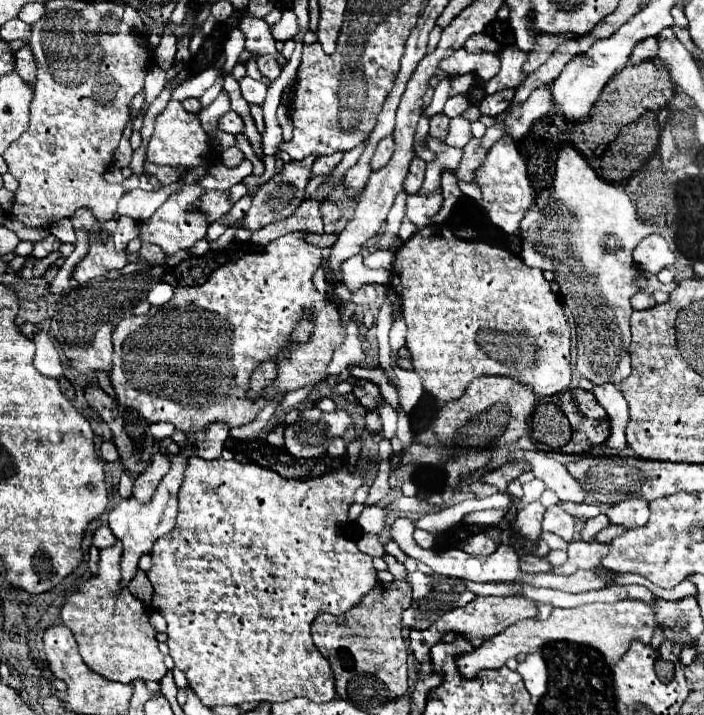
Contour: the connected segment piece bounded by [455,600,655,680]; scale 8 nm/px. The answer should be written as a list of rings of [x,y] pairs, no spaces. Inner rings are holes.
[[[619,600],[615,604],[585,604],[579,608],[555,608],[553,614],[543,620],[525,620],[517,622],[513,626],[509,626],[513,630],[503,630],[501,634],[485,640],[481,646],[477,646],[471,652],[465,652],[461,656],[455,658],[457,670],[463,678],[471,680],[475,678],[481,670],[485,668],[501,668],[505,664],[505,656],[515,656],[515,654],[533,654],[533,652],[541,652],[547,644],[553,642],[573,642],[573,644],[581,644],[581,646],[589,646],[597,652],[601,652],[605,656],[605,660],[609,664],[615,664],[619,654],[611,654],[611,650],[621,650],[621,654],[629,648],[629,644],[635,640],[635,634],[639,634],[639,642],[641,644],[649,644],[653,630],[655,630],[655,622],[653,622],[653,608],[641,600]],[[631,634],[631,636],[629,636]]]

